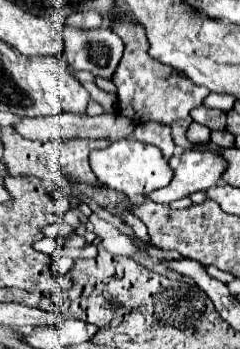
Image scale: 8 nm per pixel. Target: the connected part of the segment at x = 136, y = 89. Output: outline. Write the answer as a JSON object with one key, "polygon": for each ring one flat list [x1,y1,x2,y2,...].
{"polygon":[[107,17,111,23,111,29,123,39,125,51,123,59,113,75,113,83,117,85,117,99,119,99,119,113,131,117,133,121,163,121,173,129,173,139,179,147,191,147,191,143,185,137,187,127,191,125,189,111,193,107,199,107,203,99,209,95,207,87,199,87,193,81,187,81,185,77,159,77,163,69,147,57,147,37,145,29,135,23,131,17]]}

